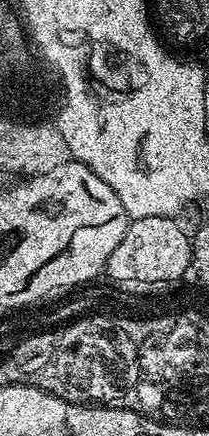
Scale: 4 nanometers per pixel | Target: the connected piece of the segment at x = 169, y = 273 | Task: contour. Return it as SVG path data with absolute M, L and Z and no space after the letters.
M168 215L132 220L123 233L123 241L115 245L104 274L110 275L108 278L117 285L131 285L135 281L175 283L184 280L185 270L188 272L193 262L193 244L187 231L185 235L177 221Z

